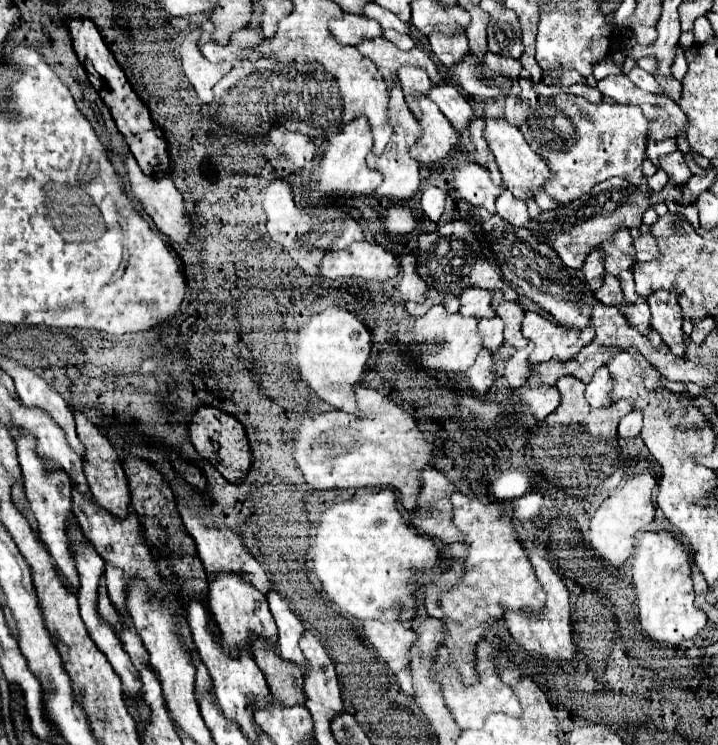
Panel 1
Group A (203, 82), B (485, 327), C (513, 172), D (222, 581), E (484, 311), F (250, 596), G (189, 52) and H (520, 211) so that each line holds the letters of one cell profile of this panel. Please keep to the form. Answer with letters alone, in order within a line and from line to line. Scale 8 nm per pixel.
A G
B
C
D F
E
H

